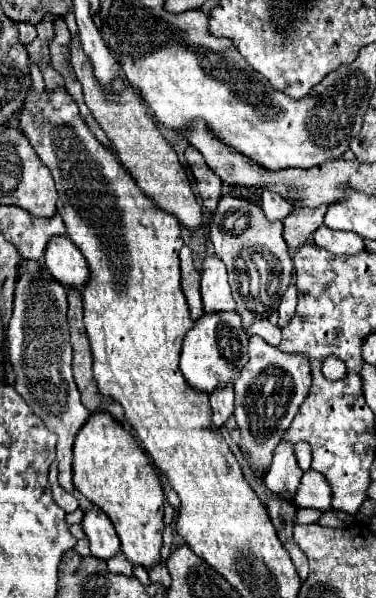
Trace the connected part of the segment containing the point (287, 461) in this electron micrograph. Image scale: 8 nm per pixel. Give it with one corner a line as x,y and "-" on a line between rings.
282,440
276,450
274,450
274,460
272,460
272,468
268,470
268,474
264,476
266,486
284,498
292,498
296,494
298,488
298,480
300,474
304,474
296,462
294,456
294,444
288,444
286,440

